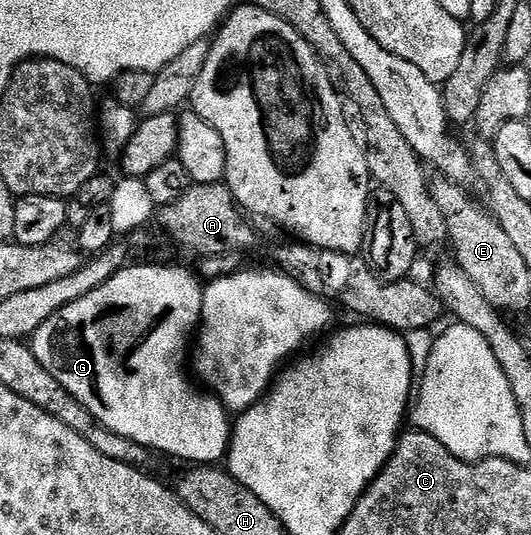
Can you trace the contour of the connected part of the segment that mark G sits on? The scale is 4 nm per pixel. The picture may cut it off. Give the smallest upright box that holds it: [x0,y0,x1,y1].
[29,264,233,467]

